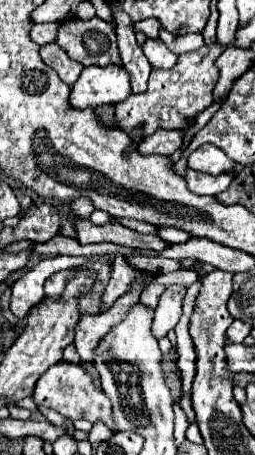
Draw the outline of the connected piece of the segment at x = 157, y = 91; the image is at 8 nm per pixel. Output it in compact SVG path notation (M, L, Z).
M204 45L198 51L180 55L178 63L174 65L174 69L168 69L168 71L166 69L160 69L160 71L152 69L150 79L148 79L148 89L144 93L132 93L126 101L114 105L114 119L118 123L118 129L122 129L126 133L134 133L136 129L140 129L144 137L152 135L158 129L182 129L186 125L188 117L196 117L208 105L212 105L212 89L214 89L214 83L216 83L216 77L218 77L214 61L216 61L218 55L220 55L220 47L218 45L212 45L212 47Z

